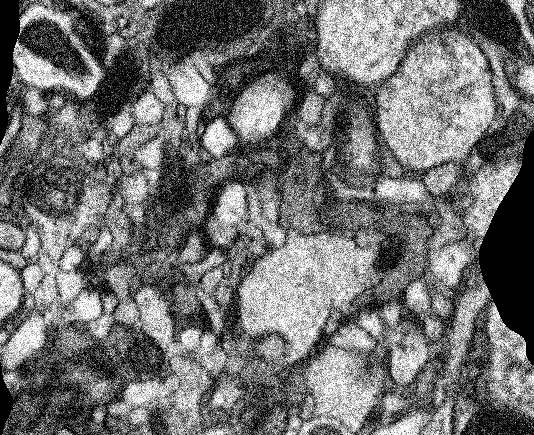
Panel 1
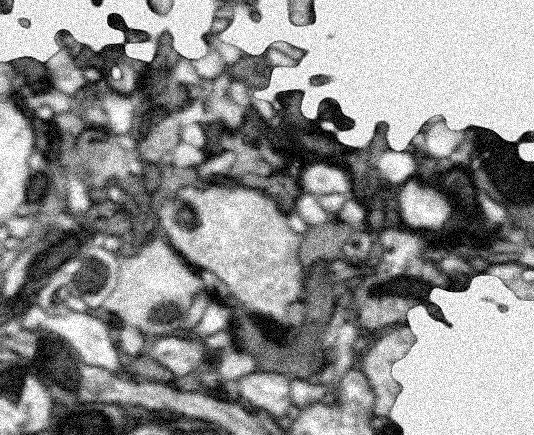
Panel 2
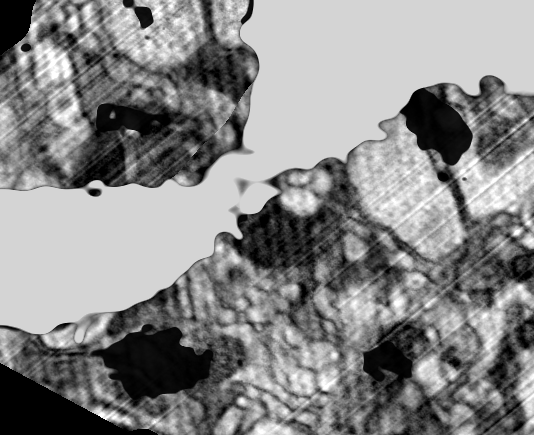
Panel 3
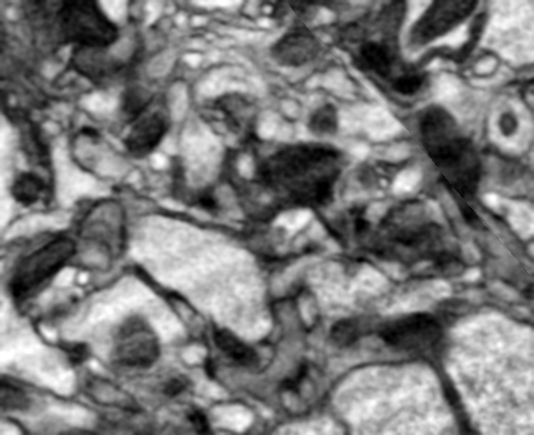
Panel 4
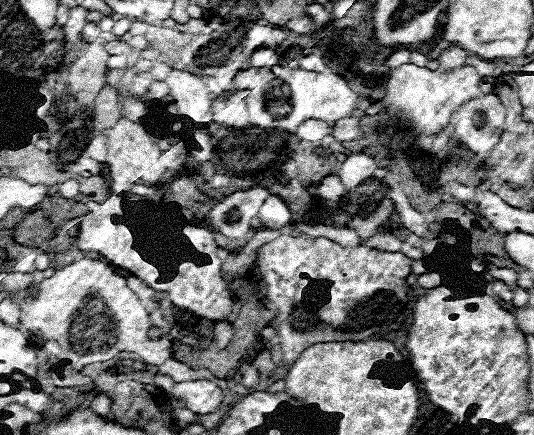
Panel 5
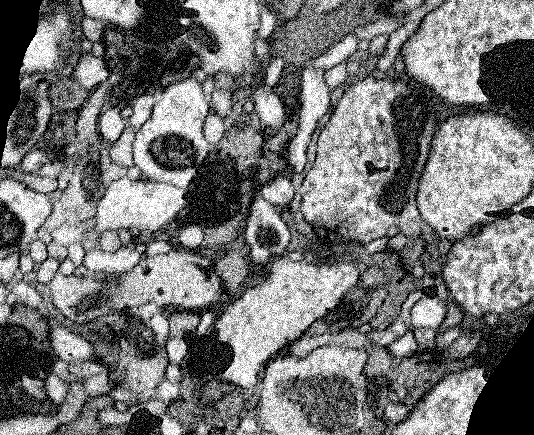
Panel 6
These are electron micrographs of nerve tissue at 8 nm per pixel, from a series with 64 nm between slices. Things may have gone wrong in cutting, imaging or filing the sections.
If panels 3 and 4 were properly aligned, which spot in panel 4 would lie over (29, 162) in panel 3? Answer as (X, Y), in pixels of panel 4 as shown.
(531, 152)

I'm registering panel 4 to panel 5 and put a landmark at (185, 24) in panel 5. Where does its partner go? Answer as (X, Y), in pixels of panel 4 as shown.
(258, 21)

